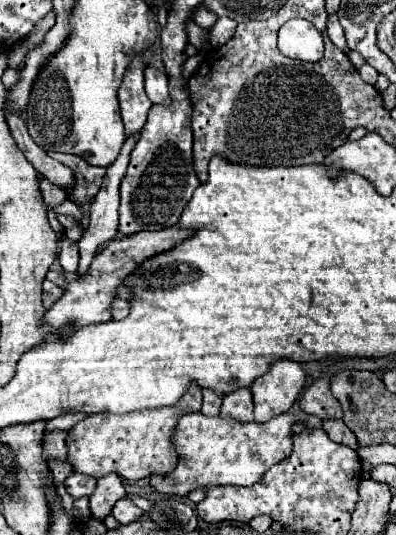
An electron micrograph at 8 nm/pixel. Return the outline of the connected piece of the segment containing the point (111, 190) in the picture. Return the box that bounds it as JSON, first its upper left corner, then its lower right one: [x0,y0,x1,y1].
[77,131,141,275]

